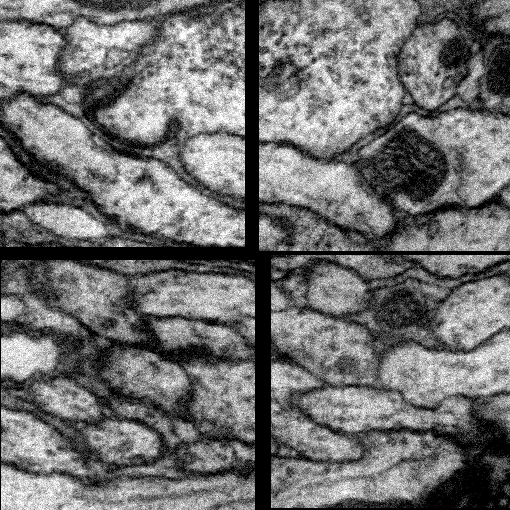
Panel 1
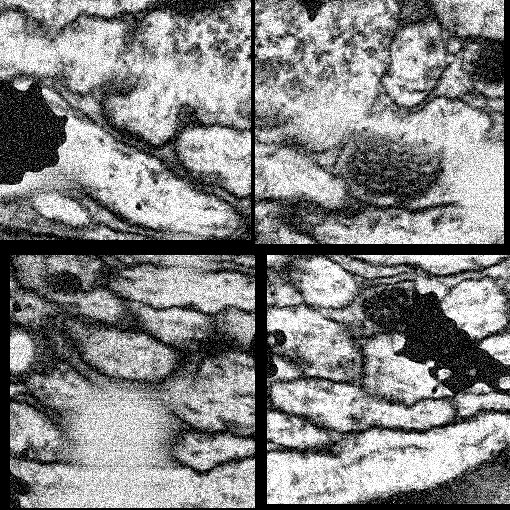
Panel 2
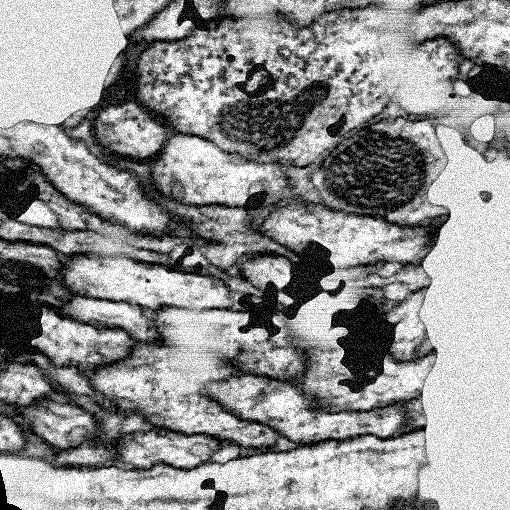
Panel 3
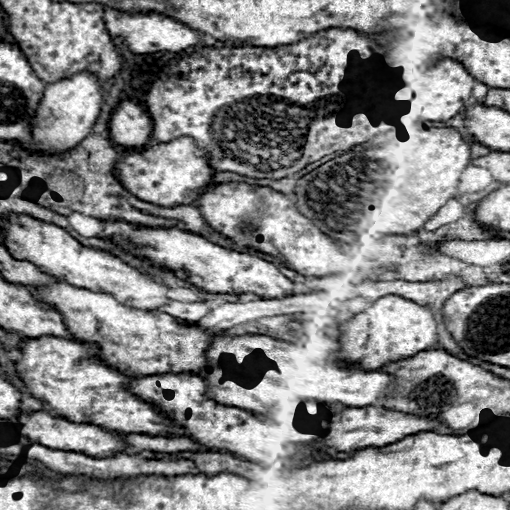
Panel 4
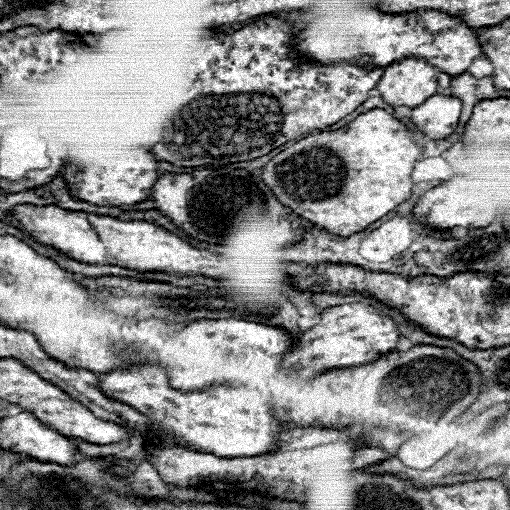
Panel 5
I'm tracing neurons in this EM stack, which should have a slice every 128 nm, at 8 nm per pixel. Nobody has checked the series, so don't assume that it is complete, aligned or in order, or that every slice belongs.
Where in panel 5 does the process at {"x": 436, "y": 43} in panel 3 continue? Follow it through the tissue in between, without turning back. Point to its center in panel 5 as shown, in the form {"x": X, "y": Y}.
{"x": 408, "y": 84}

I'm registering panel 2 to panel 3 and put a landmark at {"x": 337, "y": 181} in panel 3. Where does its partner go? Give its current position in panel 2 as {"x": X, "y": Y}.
{"x": 341, "y": 170}

